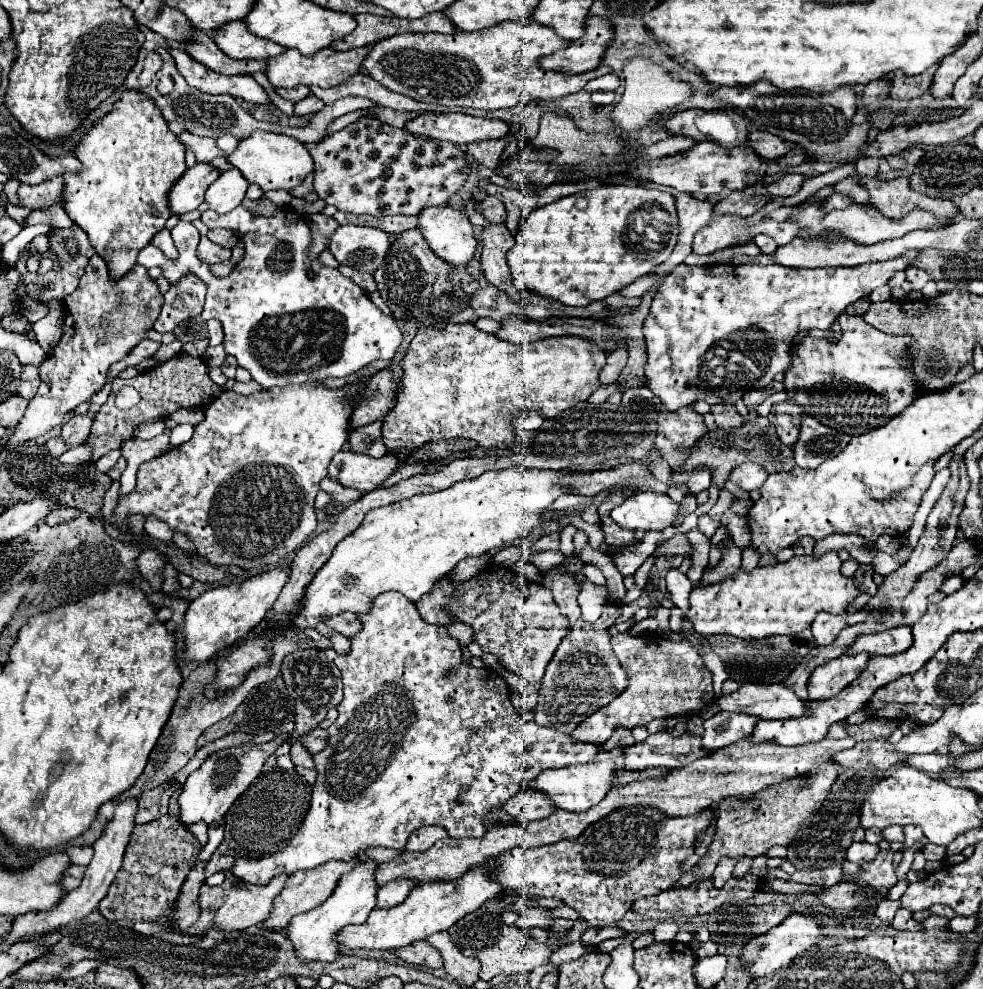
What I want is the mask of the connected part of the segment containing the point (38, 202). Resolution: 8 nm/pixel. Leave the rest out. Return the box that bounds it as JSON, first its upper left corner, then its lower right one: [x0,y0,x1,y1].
[18,176,64,210]

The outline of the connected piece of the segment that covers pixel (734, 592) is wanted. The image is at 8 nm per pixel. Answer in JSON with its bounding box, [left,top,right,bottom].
[688,552,860,640]

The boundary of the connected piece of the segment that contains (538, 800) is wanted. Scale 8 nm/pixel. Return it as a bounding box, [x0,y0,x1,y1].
[504,790,556,820]

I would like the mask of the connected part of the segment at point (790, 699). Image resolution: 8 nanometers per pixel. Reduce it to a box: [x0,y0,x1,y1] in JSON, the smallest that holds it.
[720,682,812,720]

